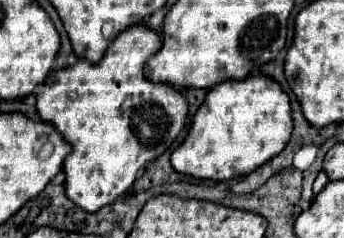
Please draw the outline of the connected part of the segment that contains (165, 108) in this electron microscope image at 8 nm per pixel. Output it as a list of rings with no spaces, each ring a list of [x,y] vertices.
[[[134,24],[112,40],[104,60],[98,64],[80,60],[74,66],[54,72],[38,96],[38,116],[46,122],[52,122],[72,144],[72,152],[64,160],[66,194],[86,212],[96,212],[122,196],[134,184],[136,174],[148,162],[156,160],[174,142],[186,124],[188,98],[174,86],[150,82],[144,76],[144,64],[150,56],[154,56],[154,52],[158,52],[158,48],[162,48],[162,36],[144,24]]]

